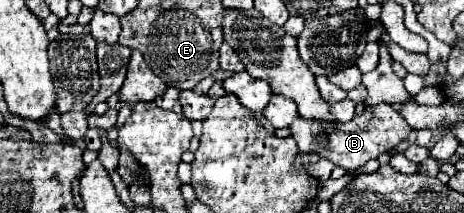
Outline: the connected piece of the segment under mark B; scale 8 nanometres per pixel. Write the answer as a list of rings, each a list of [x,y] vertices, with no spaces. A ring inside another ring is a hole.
[[[387,103],[365,107],[363,113],[355,115],[347,123],[339,121],[317,121],[317,119],[297,119],[295,125],[291,125],[291,137],[297,141],[299,151],[303,153],[317,153],[323,159],[333,161],[335,165],[343,169],[357,169],[365,165],[369,159],[377,159],[381,153],[389,153],[395,145],[405,141],[413,129],[407,125],[407,121]]]

